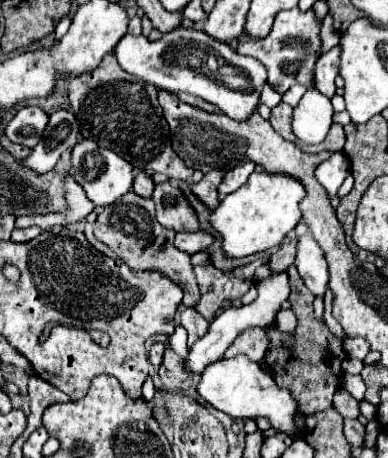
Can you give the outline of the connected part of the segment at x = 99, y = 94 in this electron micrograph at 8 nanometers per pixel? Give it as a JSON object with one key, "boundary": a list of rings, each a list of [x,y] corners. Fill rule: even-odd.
{"boundary":[[[108,53],[108,57],[104,57],[94,71],[82,73],[82,77],[72,77],[68,81],[68,101],[80,123],[80,133],[84,139],[92,139],[100,147],[122,155],[132,167],[152,173],[166,173],[176,181],[188,181],[192,177],[194,171],[188,169],[180,157],[176,157],[170,145],[170,131],[166,119],[162,117],[156,87],[124,73],[112,53]]]}

